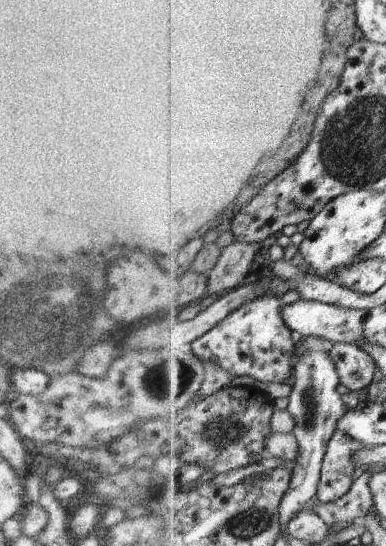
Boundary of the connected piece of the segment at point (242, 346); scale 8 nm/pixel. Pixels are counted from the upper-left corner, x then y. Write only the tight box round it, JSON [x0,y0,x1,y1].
[189,294,298,384]

